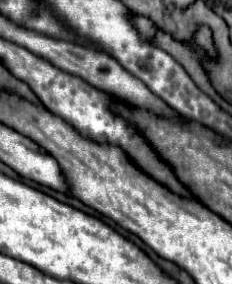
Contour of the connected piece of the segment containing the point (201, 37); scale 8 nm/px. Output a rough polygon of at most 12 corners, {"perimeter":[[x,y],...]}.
{"perimeter":[[204,26],[196,32],[196,46],[216,52],[212,32]]}

